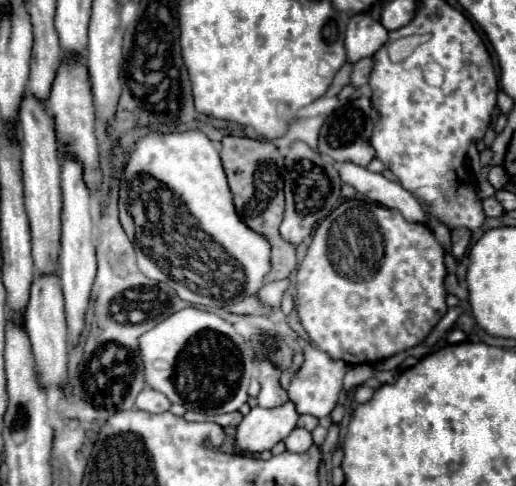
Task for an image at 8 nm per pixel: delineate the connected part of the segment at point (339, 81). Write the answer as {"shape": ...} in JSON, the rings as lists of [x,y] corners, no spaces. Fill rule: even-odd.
{"shape":[[[346,62],[346,64],[338,70],[338,74],[334,76],[334,82],[330,84],[326,96],[336,96],[336,94],[346,86],[346,84],[350,84],[350,74],[352,74],[352,64]]]}

